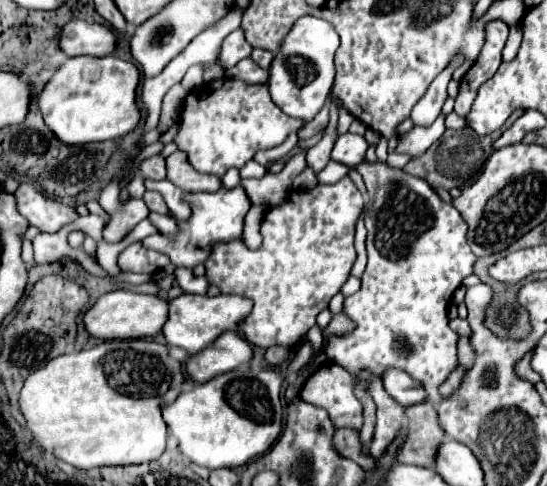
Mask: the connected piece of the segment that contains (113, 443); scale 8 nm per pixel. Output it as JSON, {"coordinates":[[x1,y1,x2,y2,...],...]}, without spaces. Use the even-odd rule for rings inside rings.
{"coordinates":[[113,339,103,341,91,349,59,355,49,361,45,369,29,375,23,385,19,405,25,415,27,429,35,445,47,449,55,457,67,461,77,469,93,469,105,465,139,465,161,457,167,441,167,423,161,417,163,403,169,403,169,387,175,387,179,397,185,383,183,365,169,357,169,347,147,339]]}

